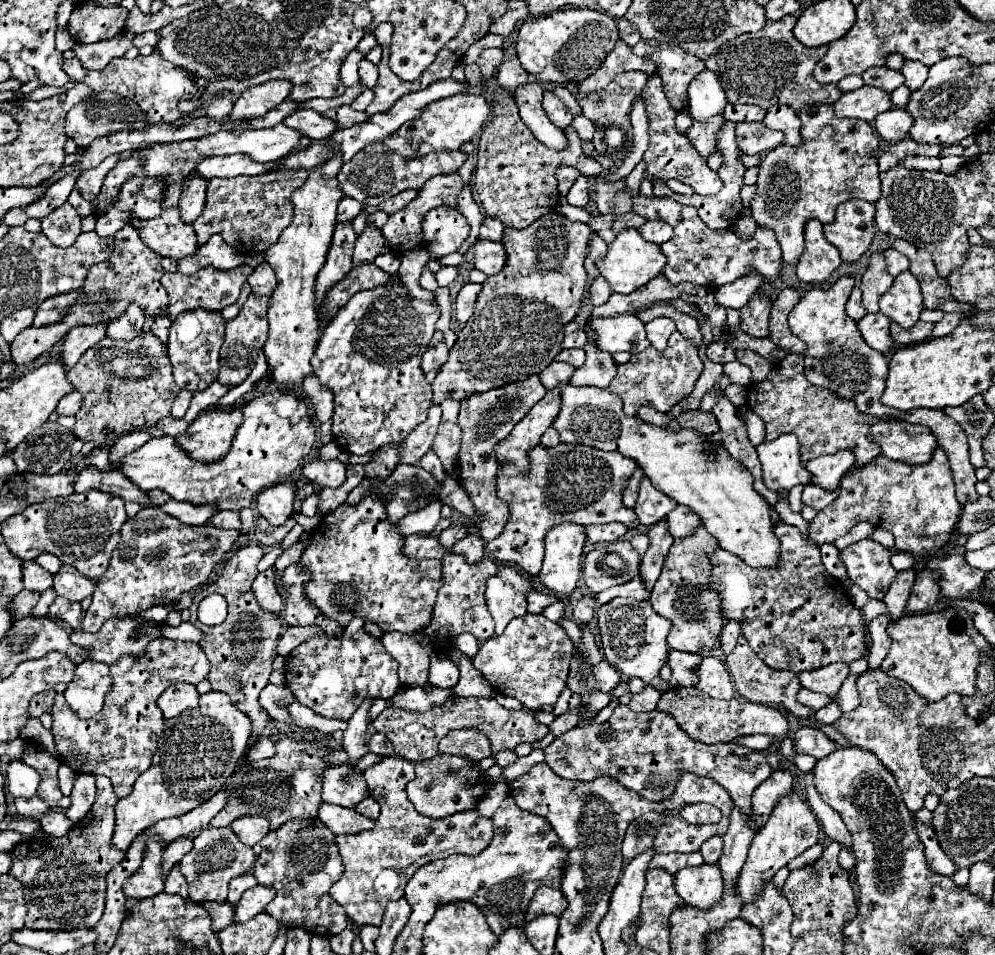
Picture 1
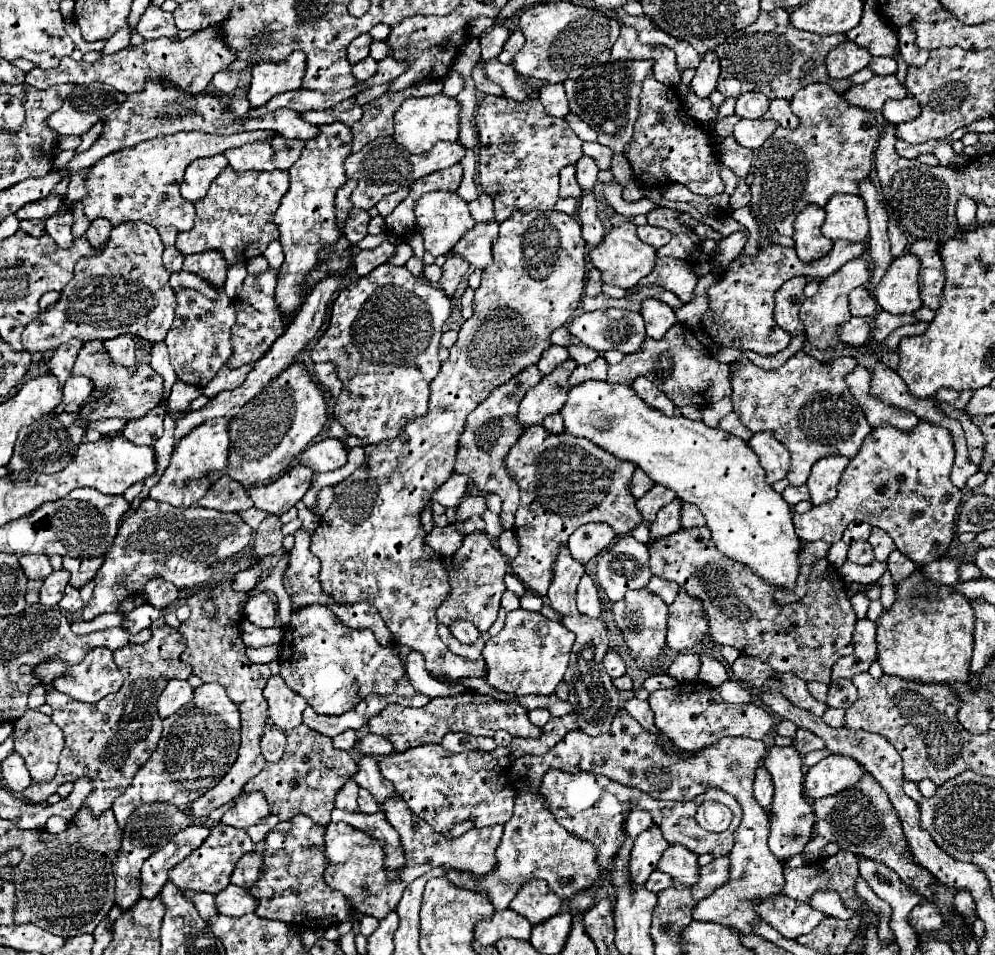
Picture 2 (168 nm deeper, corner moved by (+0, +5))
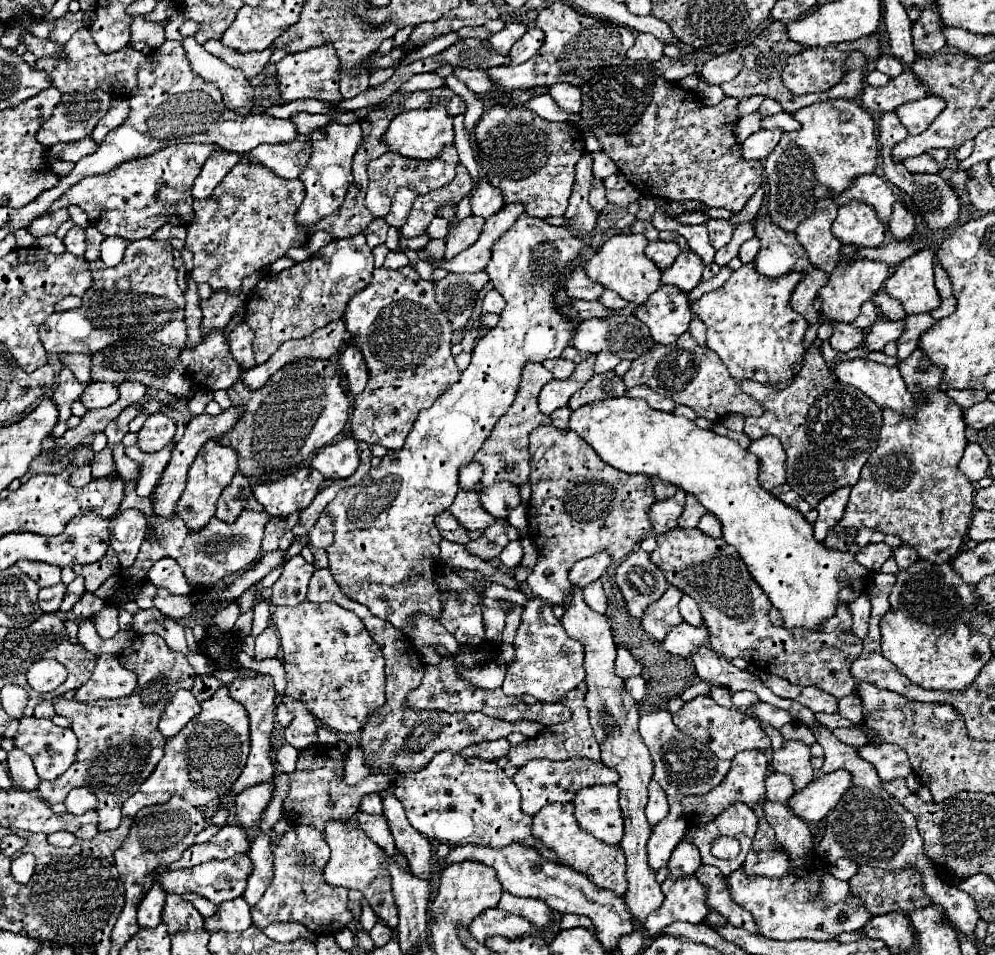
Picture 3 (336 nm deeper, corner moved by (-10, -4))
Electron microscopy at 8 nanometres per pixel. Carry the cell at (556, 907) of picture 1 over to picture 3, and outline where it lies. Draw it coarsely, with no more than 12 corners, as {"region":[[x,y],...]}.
{"region":[[503,892],[497,906],[547,930],[553,910],[541,898]]}

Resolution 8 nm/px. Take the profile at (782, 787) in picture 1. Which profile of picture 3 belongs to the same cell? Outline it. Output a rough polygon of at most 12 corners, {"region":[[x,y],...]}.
{"region":[[769,774],[765,796],[769,802],[787,804],[793,796],[789,776]]}

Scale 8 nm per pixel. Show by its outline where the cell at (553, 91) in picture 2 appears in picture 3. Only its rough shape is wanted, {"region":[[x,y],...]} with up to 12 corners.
{"region":[[553,84],[549,96],[569,114],[581,112],[581,90]]}

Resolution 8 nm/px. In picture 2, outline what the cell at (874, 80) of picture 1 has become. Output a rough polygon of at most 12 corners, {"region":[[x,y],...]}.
{"region":[[873,57],[869,69],[875,75],[895,75],[893,57]]}

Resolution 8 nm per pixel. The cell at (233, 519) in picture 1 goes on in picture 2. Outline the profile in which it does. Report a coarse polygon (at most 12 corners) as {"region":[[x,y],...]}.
{"region":[[251,507],[241,511],[241,517],[253,531],[267,517],[267,513]]}

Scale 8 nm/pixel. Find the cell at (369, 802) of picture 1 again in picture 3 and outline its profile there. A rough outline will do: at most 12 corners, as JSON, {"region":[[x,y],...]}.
{"region":[[369,794],[359,806],[367,814],[383,814],[381,796]]}

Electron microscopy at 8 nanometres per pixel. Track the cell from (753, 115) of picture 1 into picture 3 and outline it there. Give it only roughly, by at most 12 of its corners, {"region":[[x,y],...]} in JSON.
{"region":[[765,98],[759,106],[761,116],[773,116],[783,110],[773,98]]}

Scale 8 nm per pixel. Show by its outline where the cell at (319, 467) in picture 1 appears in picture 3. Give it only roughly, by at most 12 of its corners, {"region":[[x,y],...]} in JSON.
{"region":[[357,442],[321,448],[311,466],[327,480],[349,478],[359,466]]}

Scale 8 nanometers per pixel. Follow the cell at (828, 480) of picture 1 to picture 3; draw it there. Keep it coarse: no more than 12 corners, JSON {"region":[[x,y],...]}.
{"region":[[839,488],[817,504],[815,538],[841,520],[849,488]]}

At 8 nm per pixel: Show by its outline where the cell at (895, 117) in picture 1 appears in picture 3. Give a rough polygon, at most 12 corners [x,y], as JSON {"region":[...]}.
{"region":[[925,96],[895,110],[909,134],[921,134],[943,110],[943,100]]}

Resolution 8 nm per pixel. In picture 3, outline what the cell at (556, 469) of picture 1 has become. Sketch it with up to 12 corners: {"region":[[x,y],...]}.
{"region":[[573,430],[531,432],[533,596],[623,560],[651,532],[649,478]]}

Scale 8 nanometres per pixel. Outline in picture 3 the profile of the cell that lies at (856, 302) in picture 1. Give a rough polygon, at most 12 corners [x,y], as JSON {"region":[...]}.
{"region":[[863,302],[861,314],[853,324],[867,330],[879,320],[879,308]]}

